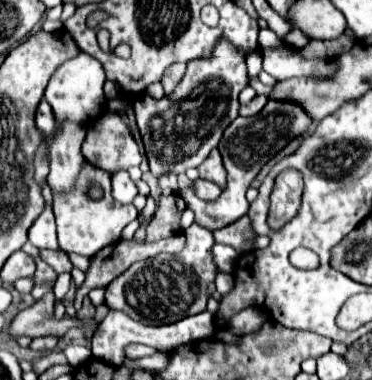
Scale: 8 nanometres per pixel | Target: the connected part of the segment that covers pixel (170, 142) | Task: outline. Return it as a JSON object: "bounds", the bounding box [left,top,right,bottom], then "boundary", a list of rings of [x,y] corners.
{"bounds":[133,41,247,177],"boundary":[[[221,41],[211,59],[197,59],[187,65],[185,79],[171,95],[165,95],[159,101],[149,95],[139,95],[133,103],[133,111],[137,115],[151,173],[155,177],[165,173],[179,175],[189,167],[199,167],[209,151],[219,145],[223,131],[237,117],[239,93],[247,83],[245,55]]]}

